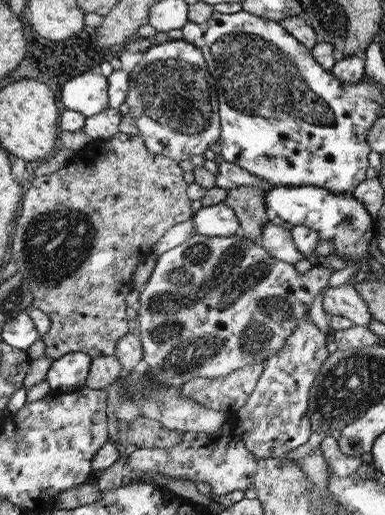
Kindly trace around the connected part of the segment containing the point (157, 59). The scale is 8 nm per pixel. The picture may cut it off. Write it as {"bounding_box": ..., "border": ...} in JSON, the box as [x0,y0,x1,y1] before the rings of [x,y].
{"bounding_box":[125,39,221,162],"border":[[[180,39],[168,40],[166,43],[153,45],[145,53],[140,62],[129,73],[130,88],[125,103],[136,121],[139,135],[146,143],[148,150],[160,156],[167,156],[176,162],[190,160],[220,138],[221,120],[218,120],[218,100],[208,84],[208,67],[202,52]]]}

